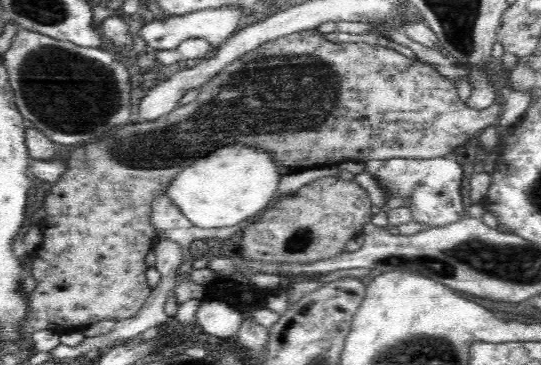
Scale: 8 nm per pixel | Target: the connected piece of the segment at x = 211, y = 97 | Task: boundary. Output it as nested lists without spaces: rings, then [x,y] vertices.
[[[318,29],[298,31],[277,39],[268,41],[259,45],[258,48],[244,53],[238,57],[232,64],[225,66],[217,75],[214,75],[207,83],[204,83],[199,90],[199,95],[195,101],[177,106],[173,111],[167,112],[159,119],[151,123],[138,121],[120,126],[113,133],[108,134],[102,139],[93,141],[91,144],[80,144],[73,149],[66,161],[67,170],[53,184],[51,193],[45,198],[43,208],[46,216],[43,227],[43,239],[39,247],[28,257],[31,259],[31,273],[37,281],[37,287],[28,293],[28,312],[22,323],[20,335],[24,339],[31,338],[35,331],[41,329],[51,329],[57,335],[71,333],[75,330],[81,330],[92,323],[103,319],[129,319],[135,317],[137,312],[143,307],[152,288],[149,287],[145,271],[149,265],[145,263],[145,257],[151,253],[154,242],[157,237],[157,231],[151,224],[152,200],[159,194],[164,193],[167,185],[173,181],[175,175],[187,167],[194,165],[199,158],[207,154],[213,154],[215,149],[221,149],[226,145],[243,144],[257,149],[263,148],[273,154],[274,161],[290,173],[301,173],[305,169],[319,168],[320,166],[336,164],[343,161],[367,162],[370,160],[387,160],[394,158],[410,159],[432,159],[443,157],[451,153],[457,146],[463,145],[468,139],[471,139],[475,132],[481,131],[489,126],[499,125],[501,114],[504,110],[505,103],[500,99],[495,104],[480,110],[474,110],[469,107],[460,97],[456,90],[455,84],[439,74],[435,67],[421,60],[413,60],[402,53],[389,49],[388,47],[377,44],[357,43],[333,43],[326,39],[324,34]]]

